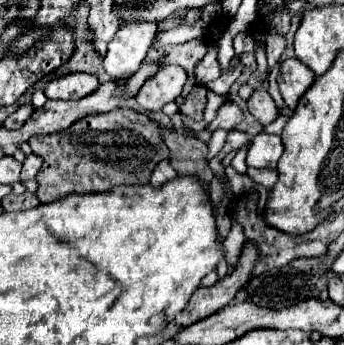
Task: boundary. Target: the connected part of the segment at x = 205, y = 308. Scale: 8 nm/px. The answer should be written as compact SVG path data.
M249 242L243 244L243 252L239 258L239 266L227 274L223 280L213 284L211 288L197 288L191 302L199 304L199 314L209 316L223 306L231 304L235 294L249 282L251 270L253 270L253 260L257 260L257 248L249 246Z

